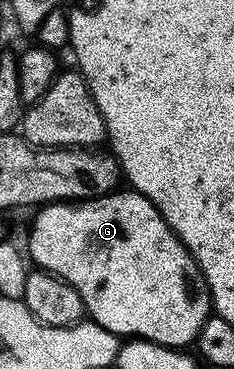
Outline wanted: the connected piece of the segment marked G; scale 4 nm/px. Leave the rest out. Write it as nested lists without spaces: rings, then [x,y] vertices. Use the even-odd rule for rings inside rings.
[[[115,190],[97,199],[43,206],[30,227],[29,262],[76,289],[83,299],[85,314],[113,335],[150,339],[166,347],[185,348],[185,343],[193,344],[197,340],[204,321],[212,313],[202,270],[191,257],[190,250],[164,221],[156,205],[136,190],[125,190]]]

